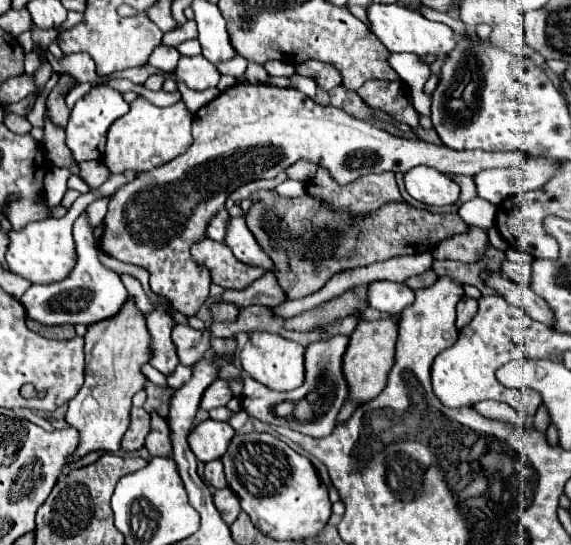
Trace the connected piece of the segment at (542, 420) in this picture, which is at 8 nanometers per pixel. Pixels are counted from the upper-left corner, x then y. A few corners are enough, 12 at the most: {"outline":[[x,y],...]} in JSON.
{"outline":[[544,406],[534,416],[534,428],[546,432],[550,416]]}

